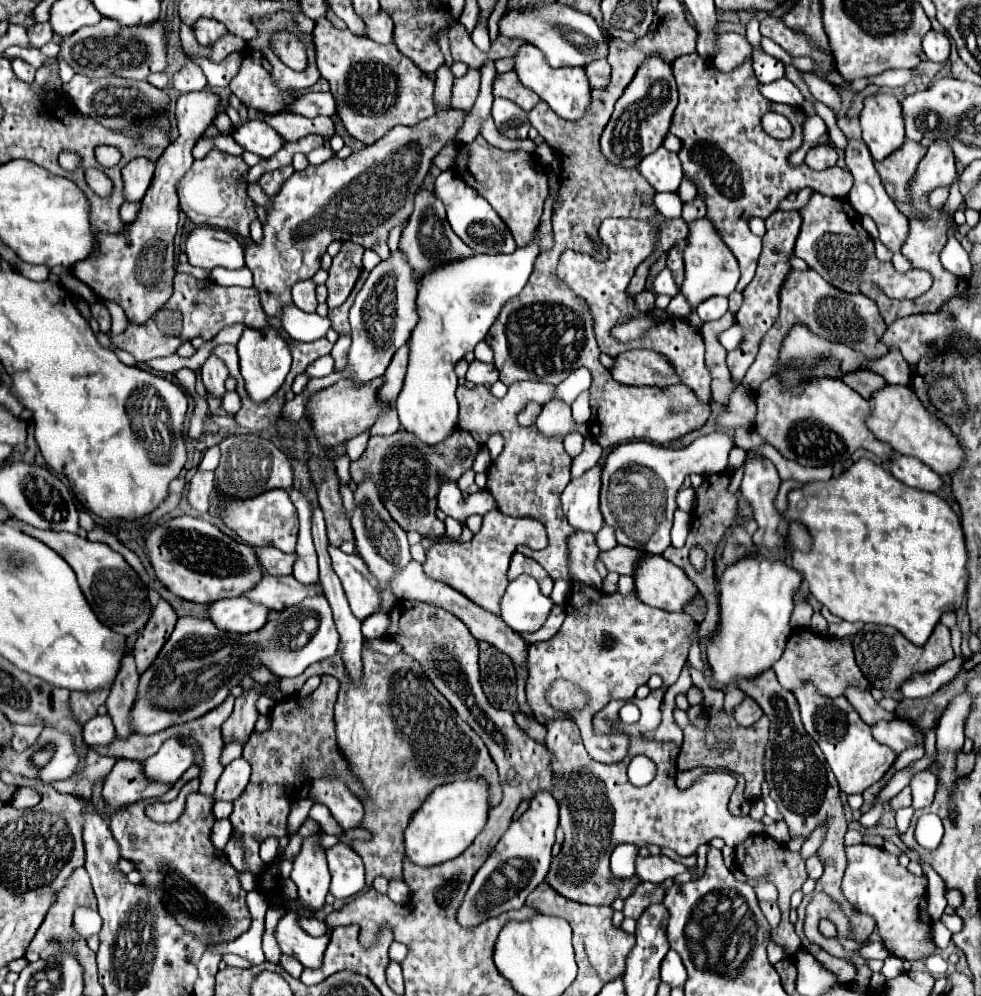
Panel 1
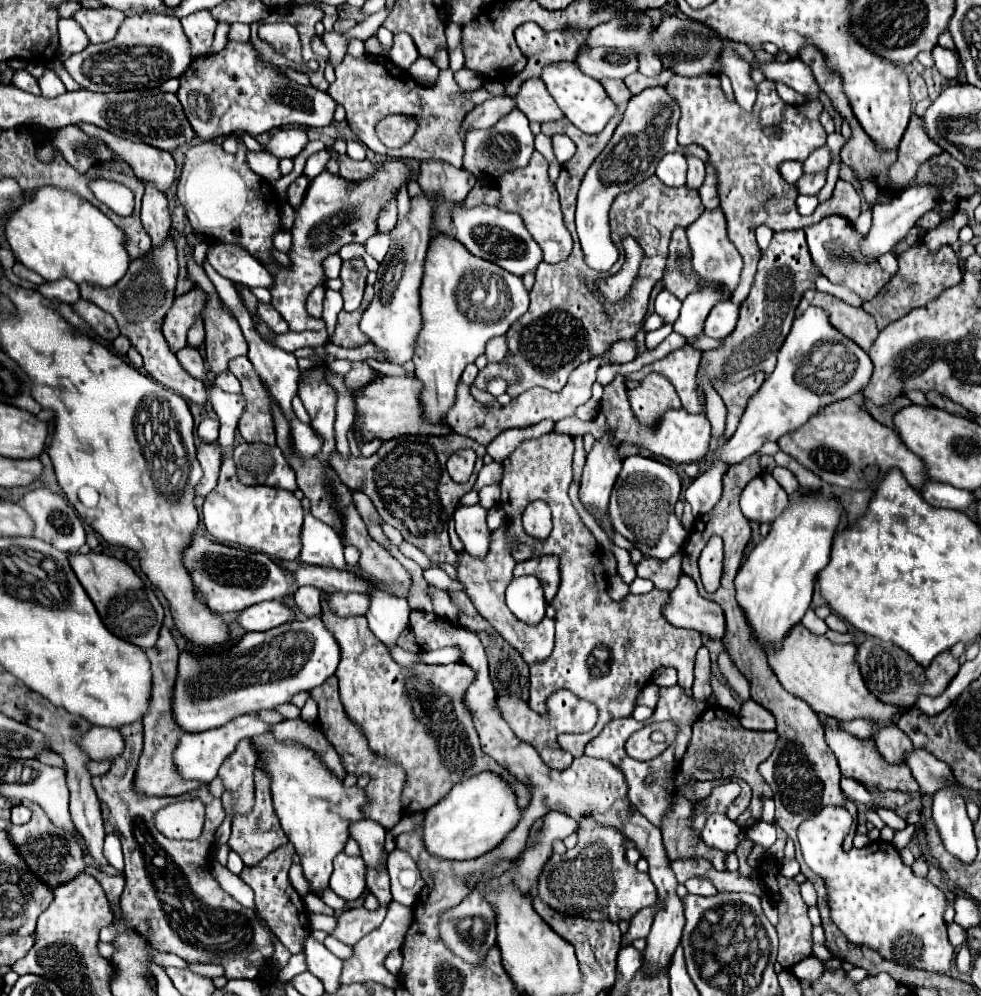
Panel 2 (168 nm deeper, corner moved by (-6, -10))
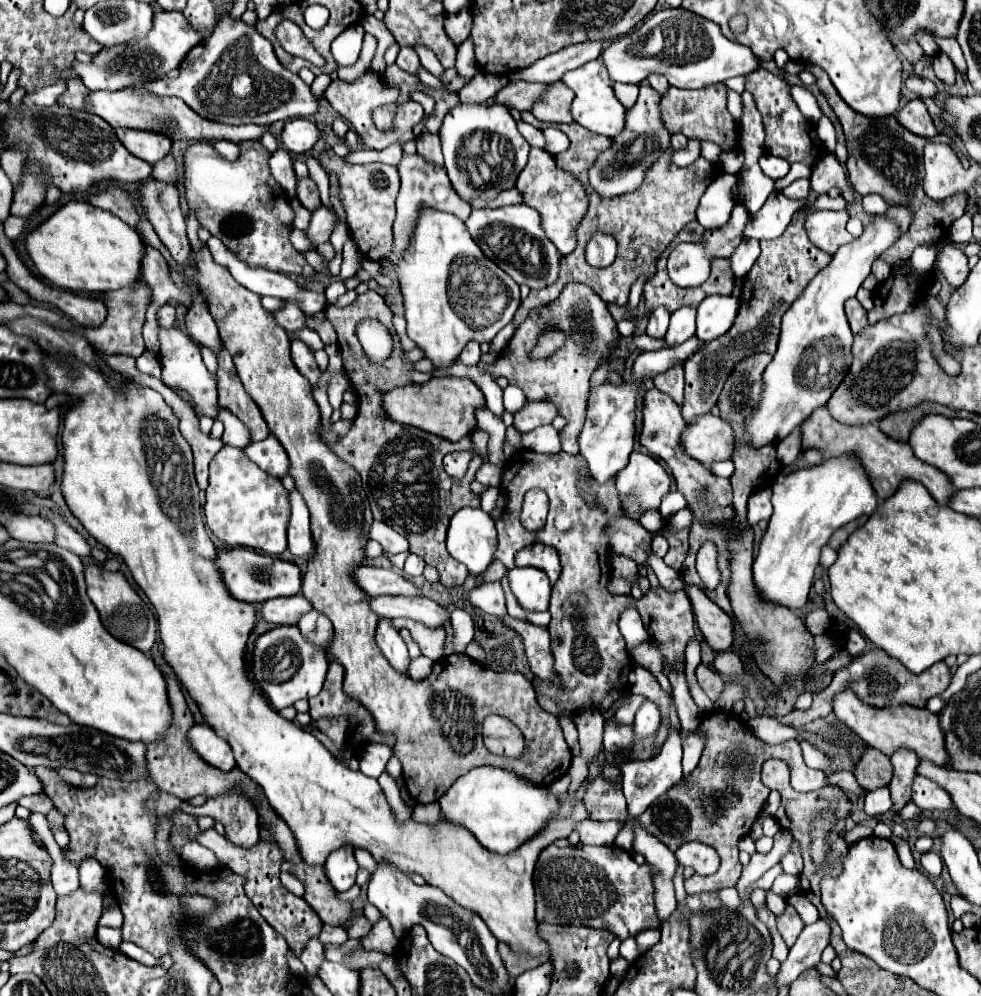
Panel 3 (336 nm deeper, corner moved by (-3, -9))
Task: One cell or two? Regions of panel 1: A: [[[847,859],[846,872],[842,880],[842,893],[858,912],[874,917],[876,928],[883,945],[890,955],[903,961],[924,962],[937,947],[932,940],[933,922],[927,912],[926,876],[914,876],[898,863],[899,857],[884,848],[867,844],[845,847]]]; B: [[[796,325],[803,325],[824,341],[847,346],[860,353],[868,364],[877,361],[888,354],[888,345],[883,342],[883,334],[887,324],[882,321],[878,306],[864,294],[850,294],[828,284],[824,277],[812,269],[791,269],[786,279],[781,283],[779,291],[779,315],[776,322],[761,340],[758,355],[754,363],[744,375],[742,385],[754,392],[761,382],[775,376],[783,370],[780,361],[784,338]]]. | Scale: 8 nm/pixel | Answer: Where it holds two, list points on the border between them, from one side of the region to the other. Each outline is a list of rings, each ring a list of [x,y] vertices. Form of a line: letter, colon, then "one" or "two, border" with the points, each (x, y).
A: one
B: one

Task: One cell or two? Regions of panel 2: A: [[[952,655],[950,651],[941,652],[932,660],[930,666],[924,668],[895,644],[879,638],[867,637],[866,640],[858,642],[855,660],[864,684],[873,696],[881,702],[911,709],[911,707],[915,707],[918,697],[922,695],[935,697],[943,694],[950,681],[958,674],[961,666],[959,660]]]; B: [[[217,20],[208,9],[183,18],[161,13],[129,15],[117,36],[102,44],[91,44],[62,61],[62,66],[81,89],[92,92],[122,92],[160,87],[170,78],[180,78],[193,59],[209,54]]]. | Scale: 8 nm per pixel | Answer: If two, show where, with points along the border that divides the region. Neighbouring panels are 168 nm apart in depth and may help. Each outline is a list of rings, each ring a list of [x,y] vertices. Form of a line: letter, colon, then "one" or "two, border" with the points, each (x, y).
A: one
B: two, border (181, 19), (181, 26), (189, 42), (190, 55), (193, 58)

